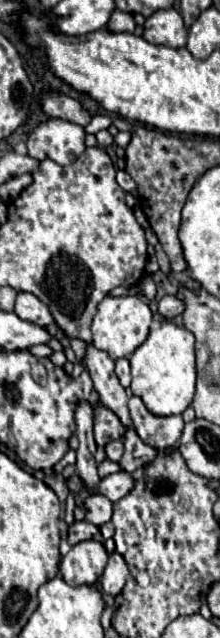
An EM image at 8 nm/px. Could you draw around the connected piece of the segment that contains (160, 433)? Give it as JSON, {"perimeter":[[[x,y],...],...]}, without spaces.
{"perimeter":[[[139,397],[129,399],[129,411],[131,411],[131,419],[137,435],[147,445],[155,449],[167,449],[181,439],[181,433],[185,427],[185,421],[181,415],[169,415],[169,417],[153,415],[147,411],[147,407]]]}

